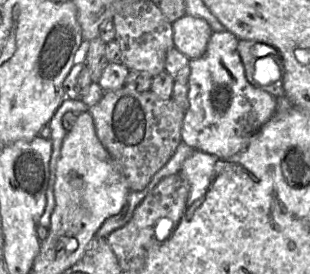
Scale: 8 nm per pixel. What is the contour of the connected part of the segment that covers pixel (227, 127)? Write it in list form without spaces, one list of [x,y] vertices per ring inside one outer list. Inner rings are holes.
[[[213,32],[205,54],[190,62],[189,106],[181,130],[182,142],[218,157],[230,157],[244,150],[277,113],[277,98],[248,80],[238,42],[232,32]]]

